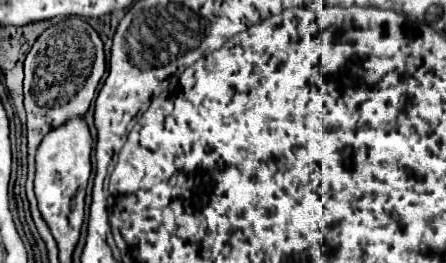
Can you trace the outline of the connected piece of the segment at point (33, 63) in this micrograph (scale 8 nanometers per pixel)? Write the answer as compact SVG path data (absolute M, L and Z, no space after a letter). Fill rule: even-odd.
M68 18L46 28L24 62L24 108L28 128L28 170L34 174L34 154L42 138L76 116L84 116L106 70L104 46L96 30L82 18Z

